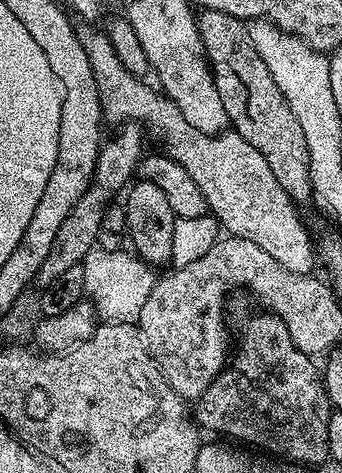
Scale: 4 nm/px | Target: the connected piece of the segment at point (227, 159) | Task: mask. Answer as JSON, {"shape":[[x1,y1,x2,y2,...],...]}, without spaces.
{"shape":[[81,27,78,35,82,50,86,50,86,58,90,58,90,70,94,74,103,119,107,123,109,120,112,126,138,124,151,139,153,136,160,147,157,149,174,158,174,162,183,166,186,174,198,182,198,190,202,190,211,215,216,217,227,235,246,238,254,242,254,246,262,246,262,250,266,250,274,262,282,262,286,270,311,273,312,263,315,265,318,260,314,236,312,240,300,217,301,209,279,186,266,158,233,130,225,130,219,136,194,130,194,126,182,118,182,110,178,110,163,91,143,84,124,65,111,38,92,28,95,27]]}

